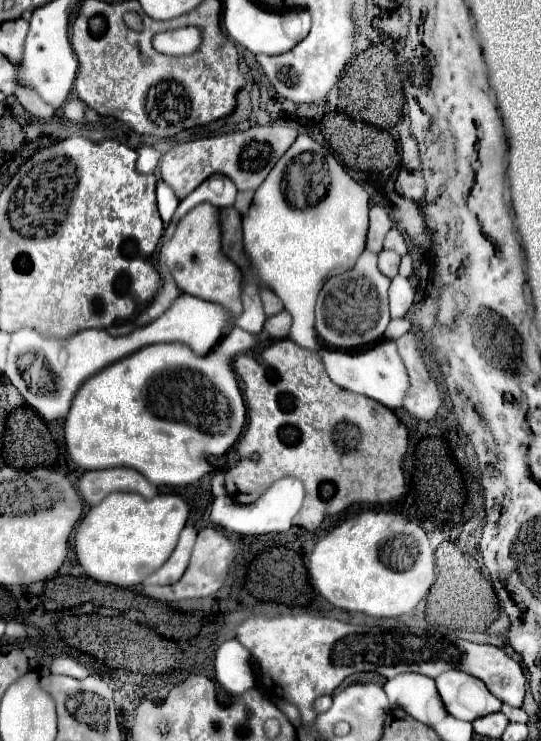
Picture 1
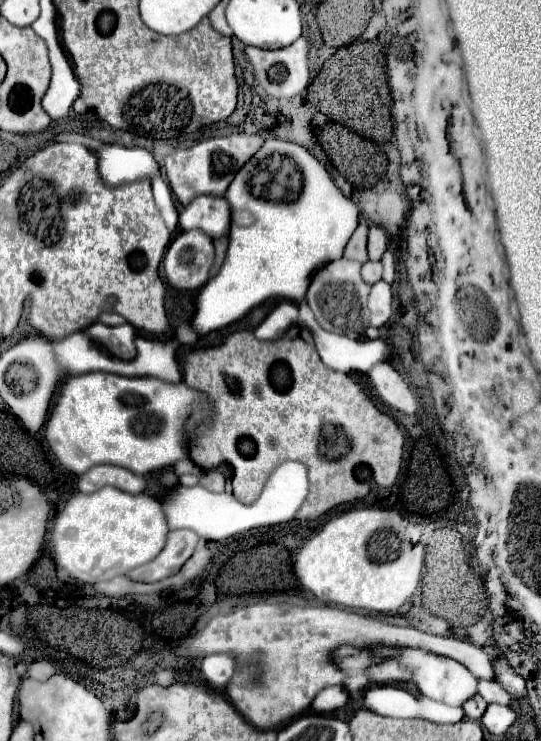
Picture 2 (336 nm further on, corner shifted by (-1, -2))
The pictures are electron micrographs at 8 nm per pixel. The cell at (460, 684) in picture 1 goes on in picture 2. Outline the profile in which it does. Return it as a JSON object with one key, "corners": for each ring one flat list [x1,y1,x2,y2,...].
{"corners":[[403,648,399,650,399,664,409,668,411,678,407,682,413,684,421,694,425,694,431,700,451,704,451,706,461,706,465,700,477,694,477,678,463,664,447,656,437,656,437,654,415,650,415,648]]}

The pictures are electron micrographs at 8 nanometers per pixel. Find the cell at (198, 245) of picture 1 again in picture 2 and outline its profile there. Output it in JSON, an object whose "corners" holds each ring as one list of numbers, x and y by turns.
{"corners":[[201,230,181,232,163,258,167,282,177,290,199,290,213,264,213,240]]}

